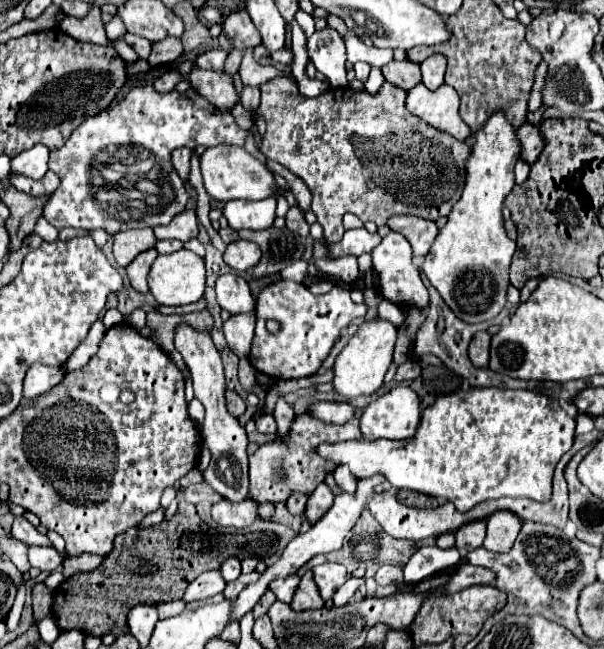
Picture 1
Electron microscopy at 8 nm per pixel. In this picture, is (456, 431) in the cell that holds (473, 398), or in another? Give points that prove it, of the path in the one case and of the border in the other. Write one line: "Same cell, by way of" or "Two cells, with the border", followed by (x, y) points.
Same cell, by way of (449, 419), (453, 431)

